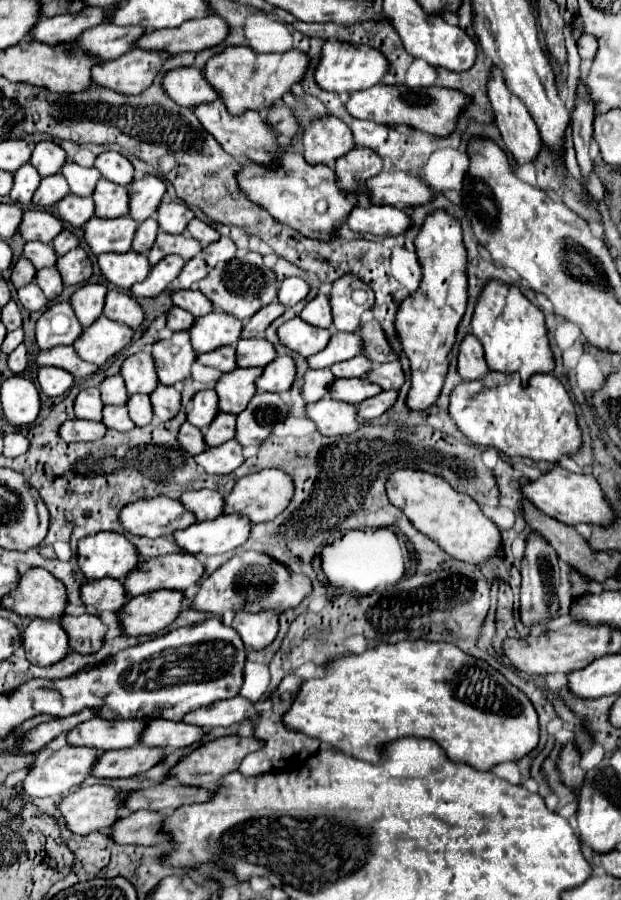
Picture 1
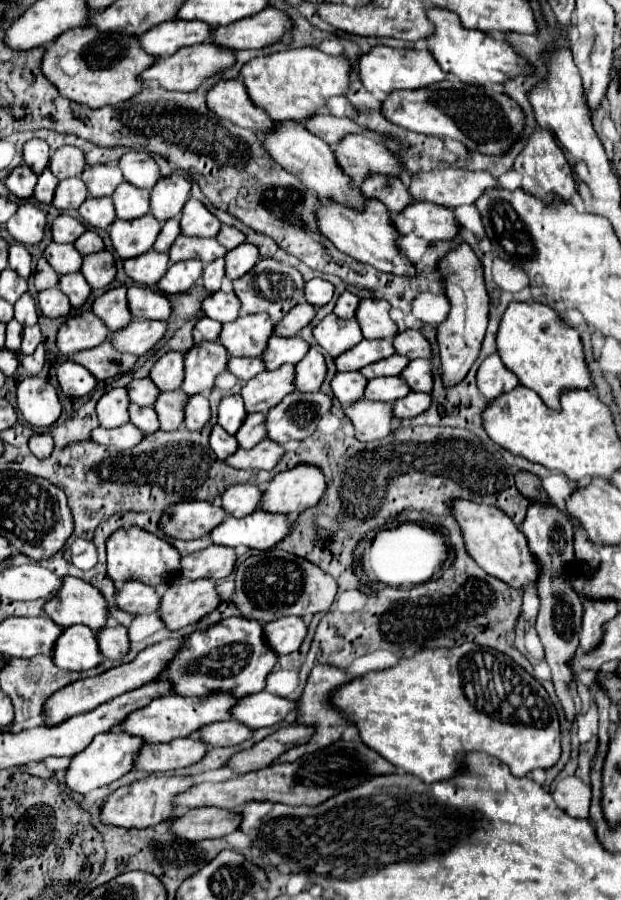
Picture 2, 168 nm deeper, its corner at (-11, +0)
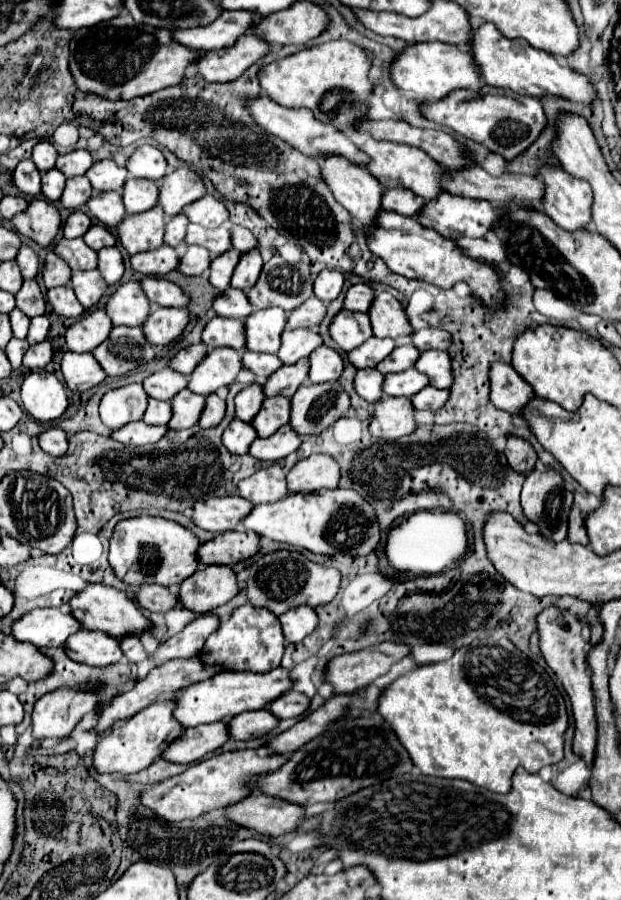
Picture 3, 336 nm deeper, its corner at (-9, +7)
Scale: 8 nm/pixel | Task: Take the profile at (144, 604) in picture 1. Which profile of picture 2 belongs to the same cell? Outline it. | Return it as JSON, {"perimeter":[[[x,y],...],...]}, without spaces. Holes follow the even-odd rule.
{"perimeter":[[[177,578],[161,600],[161,616],[169,630],[179,630],[183,626],[199,622],[205,614],[211,614],[219,604],[221,598],[211,578]]]}

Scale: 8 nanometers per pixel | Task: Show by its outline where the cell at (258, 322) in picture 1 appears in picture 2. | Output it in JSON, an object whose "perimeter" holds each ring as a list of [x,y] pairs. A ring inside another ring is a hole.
{"perimeter":[[[299,302],[283,320],[275,324],[277,336],[297,336],[315,318],[315,308],[307,302]]]}

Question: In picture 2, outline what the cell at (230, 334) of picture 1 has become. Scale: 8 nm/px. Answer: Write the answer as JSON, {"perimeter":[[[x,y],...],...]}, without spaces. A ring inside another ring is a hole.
{"perimeter":[[[251,314],[251,316],[239,316],[235,322],[223,324],[219,342],[227,348],[229,356],[261,356],[267,348],[269,336],[275,332],[275,322],[267,314]]]}

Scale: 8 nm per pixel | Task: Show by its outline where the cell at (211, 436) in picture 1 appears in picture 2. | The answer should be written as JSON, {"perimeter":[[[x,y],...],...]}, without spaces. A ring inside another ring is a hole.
{"perimeter":[[[249,414],[247,420],[243,422],[243,426],[239,428],[239,432],[235,434],[239,440],[241,448],[253,448],[255,444],[259,444],[261,440],[267,438],[267,428],[265,428],[265,414]]]}

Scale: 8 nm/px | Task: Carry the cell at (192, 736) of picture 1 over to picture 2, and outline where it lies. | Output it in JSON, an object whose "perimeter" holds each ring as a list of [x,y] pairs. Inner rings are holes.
{"perimeter":[[[237,720],[215,722],[199,730],[199,738],[207,746],[237,746],[253,736],[253,730]]]}

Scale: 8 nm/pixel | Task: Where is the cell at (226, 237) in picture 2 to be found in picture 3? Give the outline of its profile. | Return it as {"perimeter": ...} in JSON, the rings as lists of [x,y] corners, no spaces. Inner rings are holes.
{"perimeter":[[[235,227],[231,231],[231,245],[233,249],[239,249],[241,253],[257,247],[257,239],[253,237],[253,233],[249,229],[241,229],[241,227]]]}

